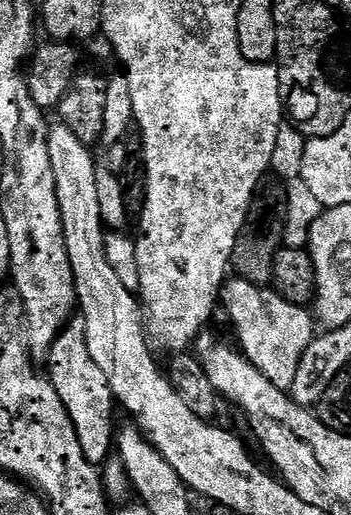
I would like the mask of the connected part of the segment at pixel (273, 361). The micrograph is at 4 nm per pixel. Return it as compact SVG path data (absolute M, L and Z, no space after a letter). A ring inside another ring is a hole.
M240 279L226 280L223 286L223 305L229 308L229 321L237 328L237 341L245 358L275 387L288 391L295 383L299 359L315 336L315 317L304 305L296 305L278 295L277 290Z

